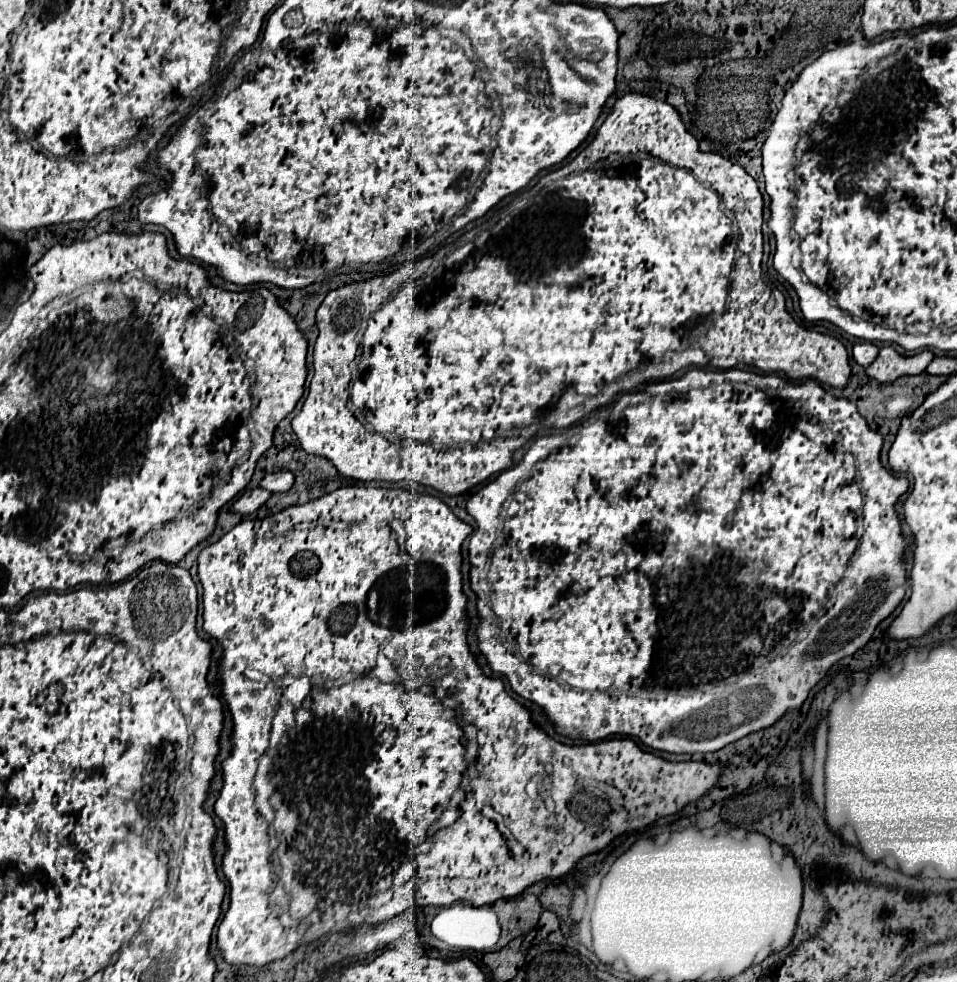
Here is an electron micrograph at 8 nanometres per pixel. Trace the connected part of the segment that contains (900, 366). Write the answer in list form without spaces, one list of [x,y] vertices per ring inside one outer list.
[[[884,346],[878,358],[866,368],[866,374],[878,382],[894,382],[900,376],[916,376],[926,370],[934,354],[930,350],[918,352],[914,356],[902,356],[892,346]]]

